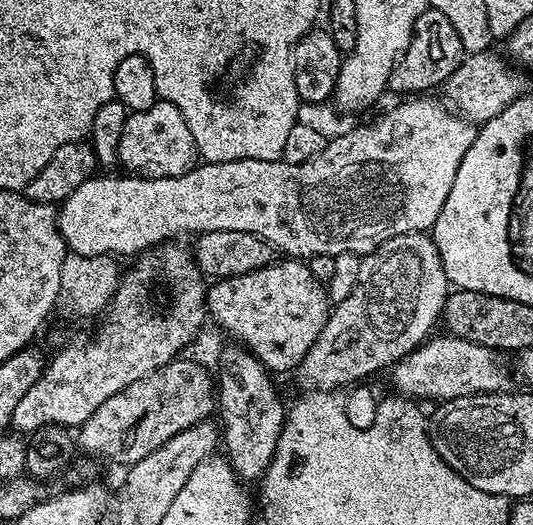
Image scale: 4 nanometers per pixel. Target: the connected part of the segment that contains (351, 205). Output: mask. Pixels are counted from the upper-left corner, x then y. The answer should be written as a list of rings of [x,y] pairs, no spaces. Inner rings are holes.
[[[411,97],[399,101],[380,119],[364,127],[355,127],[336,139],[328,138],[321,153],[309,157],[309,161],[203,161],[183,175],[160,179],[134,173],[100,174],[78,185],[62,201],[58,208],[59,232],[67,242],[68,252],[88,257],[138,256],[166,241],[178,240],[178,235],[189,231],[202,233],[221,229],[253,233],[284,256],[298,257],[303,261],[315,255],[368,255],[389,241],[389,237],[414,231],[430,232],[434,228],[437,217],[441,217],[441,209],[445,209],[445,197],[449,197],[449,189],[453,189],[453,177],[457,177],[457,169],[461,169],[465,153],[469,153],[469,145],[473,145],[476,124],[452,113],[442,98],[431,98],[435,97]]]

